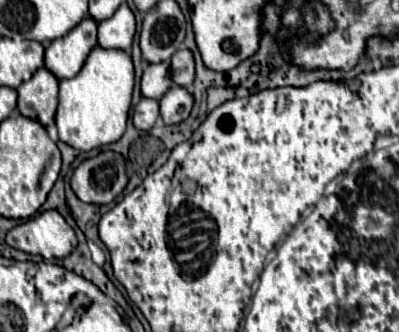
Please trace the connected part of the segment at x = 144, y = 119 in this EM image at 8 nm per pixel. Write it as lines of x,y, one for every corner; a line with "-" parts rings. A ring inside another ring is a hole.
141,99
133,109
133,125
139,131
149,131
159,117
159,103
153,99

